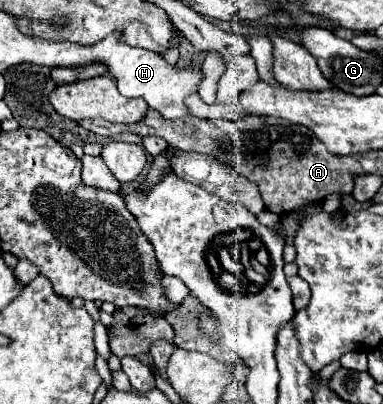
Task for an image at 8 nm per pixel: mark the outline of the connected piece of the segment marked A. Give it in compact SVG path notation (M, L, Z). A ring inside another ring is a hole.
M149 108L145 118L133 124L111 124L99 118L79 120L77 124L93 134L107 138L115 138L121 132L135 132L141 136L159 136L167 140L169 146L185 152L209 154L233 166L245 178L255 182L263 196L265 210L275 214L287 214L299 204L323 200L327 194L333 192L351 194L353 174L365 174L365 170L357 162L359 156L331 154L309 128L273 116L247 116L241 122L197 120L197 118L165 120L157 110Z

